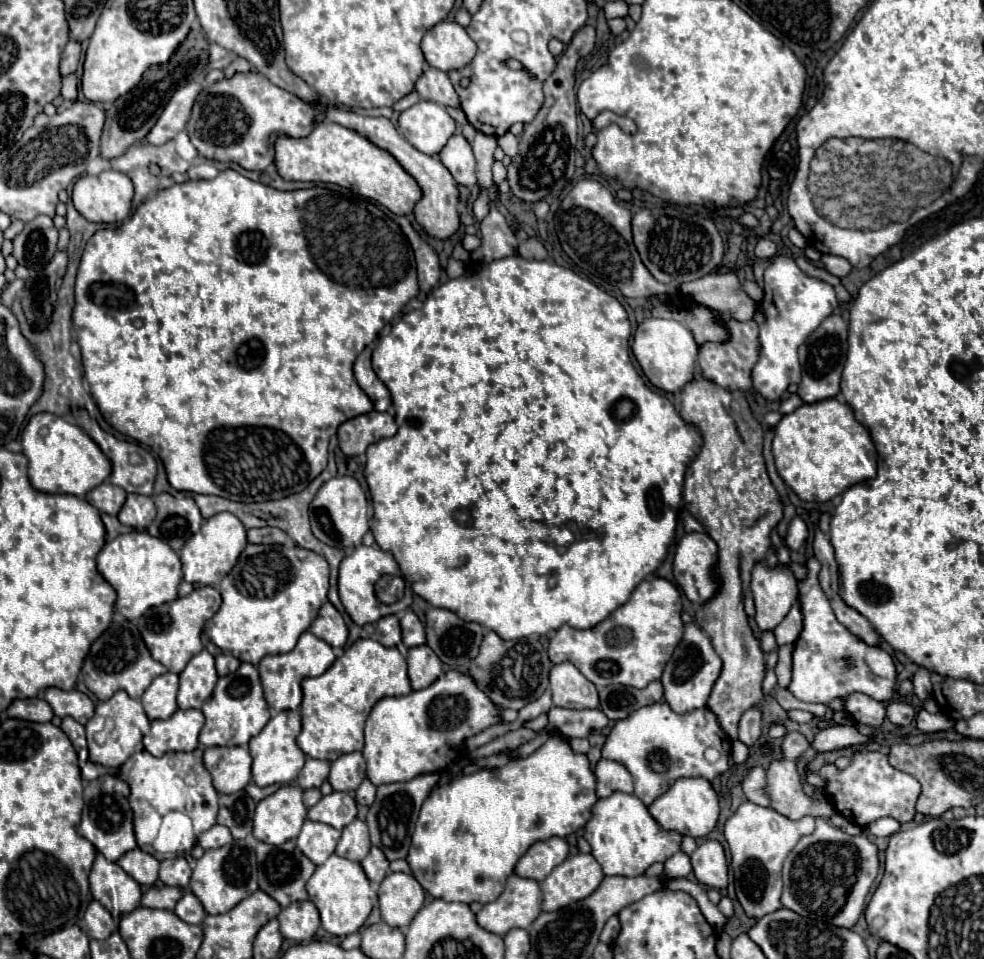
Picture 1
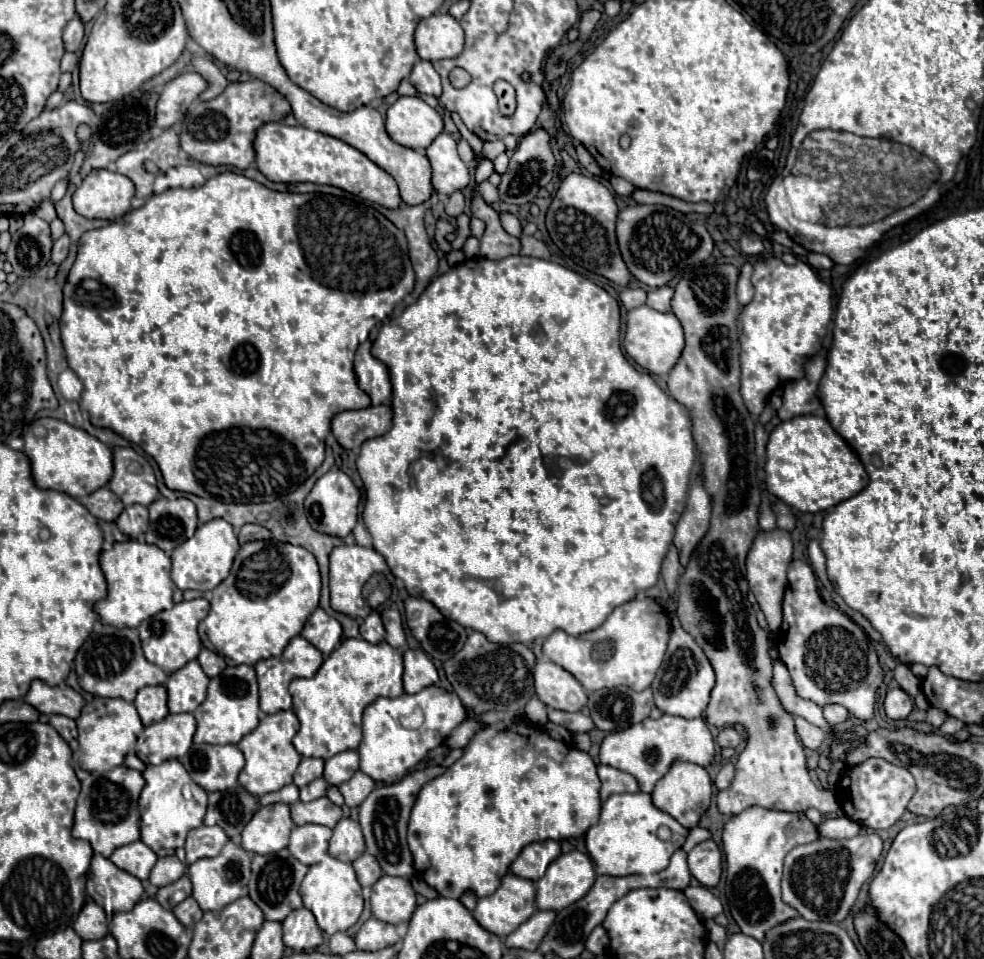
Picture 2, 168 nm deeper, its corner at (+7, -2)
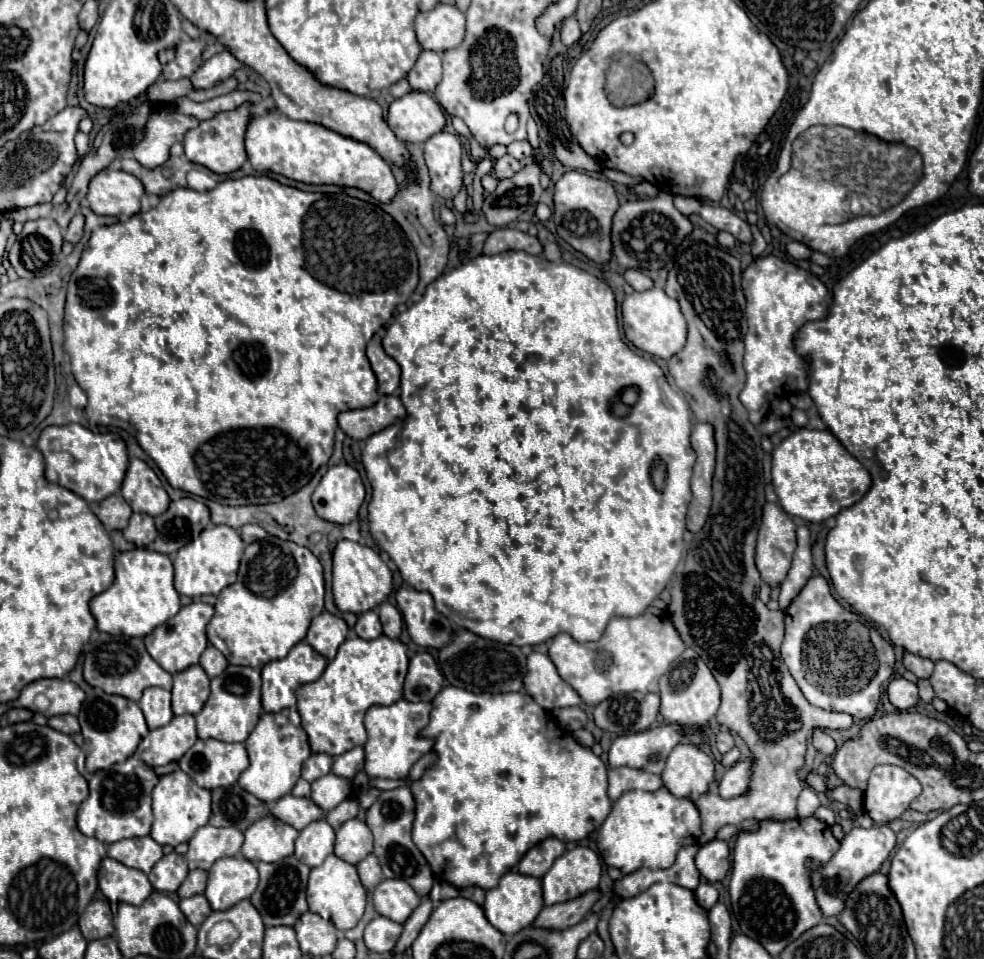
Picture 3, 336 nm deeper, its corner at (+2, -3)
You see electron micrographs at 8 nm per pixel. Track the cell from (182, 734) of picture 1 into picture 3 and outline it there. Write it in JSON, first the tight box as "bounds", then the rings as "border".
{"bounds":[136,716,196,768],"border":[[[174,716],[166,726],[148,730],[148,734],[138,744],[136,756],[150,768],[164,766],[168,762],[180,760],[180,756],[184,756],[184,752],[188,752],[196,740],[194,716]]]}

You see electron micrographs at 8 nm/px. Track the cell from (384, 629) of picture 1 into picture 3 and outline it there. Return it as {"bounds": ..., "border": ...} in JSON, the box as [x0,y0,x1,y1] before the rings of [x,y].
{"bounds":[354,610,382,640],"border":[[[368,610],[368,612],[360,614],[354,630],[356,630],[356,634],[358,634],[360,638],[364,638],[364,640],[374,640],[374,638],[378,638],[378,636],[382,634],[382,624],[380,624],[378,614],[376,614],[374,610]]]}

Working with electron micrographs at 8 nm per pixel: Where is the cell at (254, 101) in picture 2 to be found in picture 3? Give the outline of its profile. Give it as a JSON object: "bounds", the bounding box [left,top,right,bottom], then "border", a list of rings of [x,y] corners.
{"bounds":[184,104,250,174],"border":[[[242,104],[232,112],[220,112],[210,120],[200,122],[198,128],[192,128],[184,136],[184,154],[190,162],[206,166],[216,174],[228,174],[238,170],[248,158],[244,150],[244,132],[250,120],[250,104]]]}

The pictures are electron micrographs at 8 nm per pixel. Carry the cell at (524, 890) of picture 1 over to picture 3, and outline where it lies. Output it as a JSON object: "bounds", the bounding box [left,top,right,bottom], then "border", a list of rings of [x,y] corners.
{"bounds":[484,872,544,934],"border":[[[508,872],[500,878],[500,884],[492,890],[486,892],[486,902],[484,902],[484,912],[486,912],[486,918],[488,922],[498,928],[502,934],[516,934],[520,932],[522,928],[530,926],[538,912],[544,908],[544,902],[542,902],[542,882],[540,878],[534,878],[534,876],[526,876],[526,874],[520,874],[520,872]]]}

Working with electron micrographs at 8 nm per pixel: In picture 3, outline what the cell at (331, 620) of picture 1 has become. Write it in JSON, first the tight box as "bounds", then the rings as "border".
{"bounds":[306,610,348,660],"border":[[[324,610],[320,616],[316,616],[316,620],[312,620],[306,642],[326,660],[332,660],[336,656],[338,646],[346,640],[346,634],[348,634],[346,622]]]}

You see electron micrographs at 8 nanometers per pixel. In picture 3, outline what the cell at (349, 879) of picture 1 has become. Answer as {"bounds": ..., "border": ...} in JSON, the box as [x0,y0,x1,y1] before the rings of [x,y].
{"bounds":[308,854,366,932],"border":[[[332,854],[324,860],[322,866],[312,868],[308,880],[308,906],[310,912],[316,912],[322,918],[332,920],[340,932],[354,928],[356,922],[362,918],[366,906],[366,888],[360,884],[356,866]]]}

